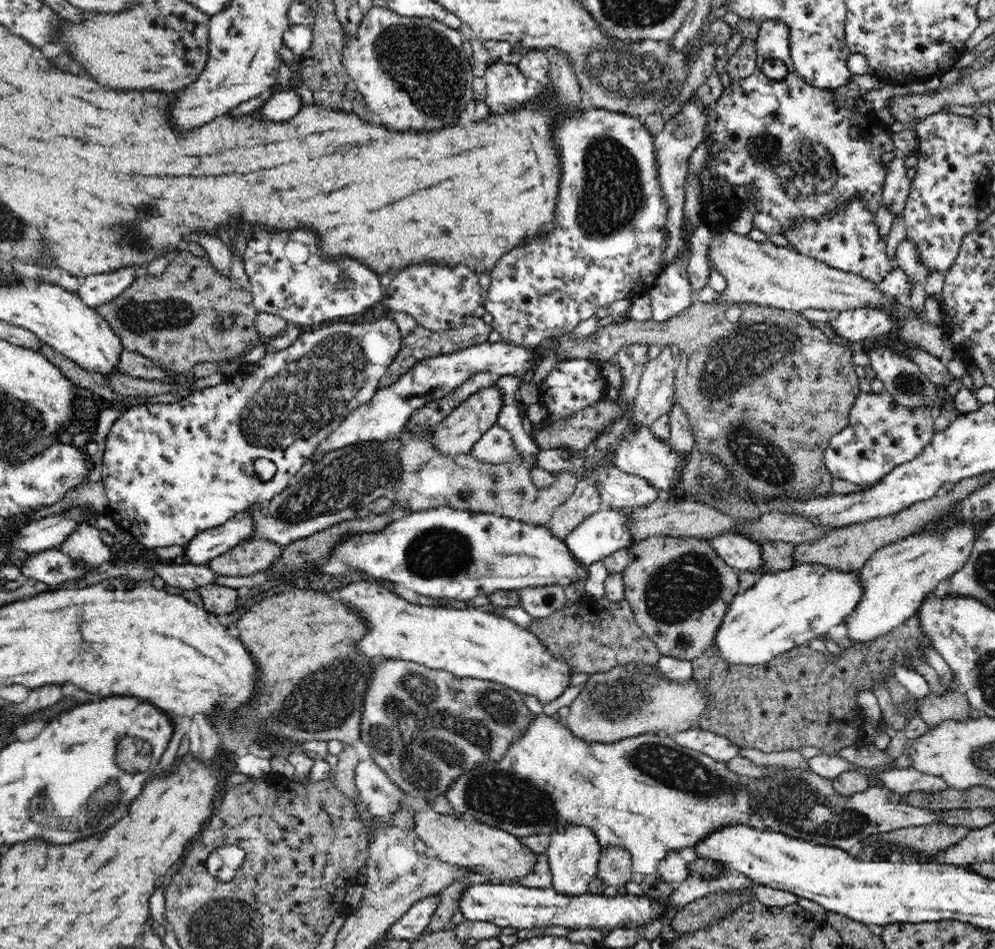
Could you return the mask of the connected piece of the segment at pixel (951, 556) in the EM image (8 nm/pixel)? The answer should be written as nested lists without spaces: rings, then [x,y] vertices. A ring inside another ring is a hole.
[[[966,522],[950,526],[940,534],[907,536],[876,551],[858,569],[864,583],[864,596],[851,618],[842,623],[846,627],[846,636],[856,638],[856,641],[882,638],[917,615],[922,601],[932,594],[936,586],[959,571],[971,558],[977,539],[974,532],[978,532],[978,528]]]

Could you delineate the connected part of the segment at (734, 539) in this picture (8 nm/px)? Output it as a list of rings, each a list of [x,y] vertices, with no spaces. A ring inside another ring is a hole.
[[[722,534],[707,541],[715,547],[720,558],[737,572],[760,573],[760,576],[764,574],[761,572],[761,550],[758,542],[738,534]]]

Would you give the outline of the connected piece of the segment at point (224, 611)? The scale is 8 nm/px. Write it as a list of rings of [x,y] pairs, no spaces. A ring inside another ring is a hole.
[[[210,583],[197,588],[202,598],[202,609],[212,615],[227,615],[238,606],[238,591],[228,586]]]

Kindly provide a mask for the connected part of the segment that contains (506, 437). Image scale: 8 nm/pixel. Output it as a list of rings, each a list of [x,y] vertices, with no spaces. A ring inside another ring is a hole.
[[[496,424],[488,429],[470,449],[472,455],[480,457],[484,461],[500,464],[504,461],[522,461],[523,458],[512,440],[508,430]]]

